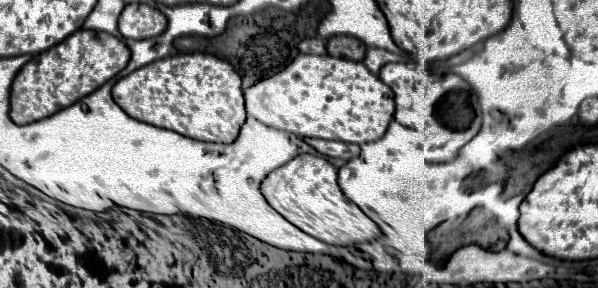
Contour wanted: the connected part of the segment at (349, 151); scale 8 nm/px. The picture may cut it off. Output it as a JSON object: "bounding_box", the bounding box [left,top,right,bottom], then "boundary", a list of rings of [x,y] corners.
{"bounding_box":[304,137,360,159],"boundary":[[[304,137],[304,141],[308,145],[312,145],[316,151],[320,151],[326,157],[338,157],[338,159],[352,159],[360,153],[360,147],[354,143],[342,143],[342,141],[326,141],[326,139],[312,139],[312,137]]]}

